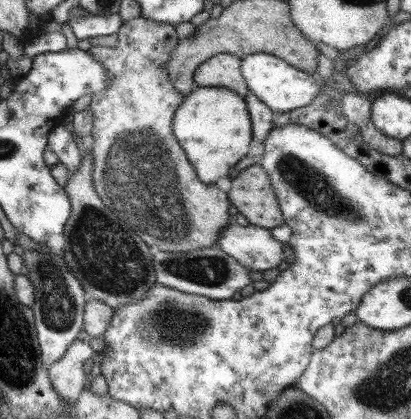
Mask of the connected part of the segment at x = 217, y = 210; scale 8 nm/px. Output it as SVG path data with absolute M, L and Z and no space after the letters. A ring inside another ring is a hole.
M139 16L123 23L116 34L117 47L97 45L87 50L101 67L105 67L110 79L107 87L91 96L91 103L88 105L93 116L92 130L87 140L90 142L92 157L93 189L113 215L131 227L135 235L139 231L139 239L143 239L143 243L149 247L157 247L159 251L169 253L211 247L218 242L222 229L232 222L227 214L230 201L228 195L215 184L201 183L197 179L193 167L187 163L185 152L172 132L172 117L184 99L173 89L165 69L171 51L177 46L177 33L173 26Z

